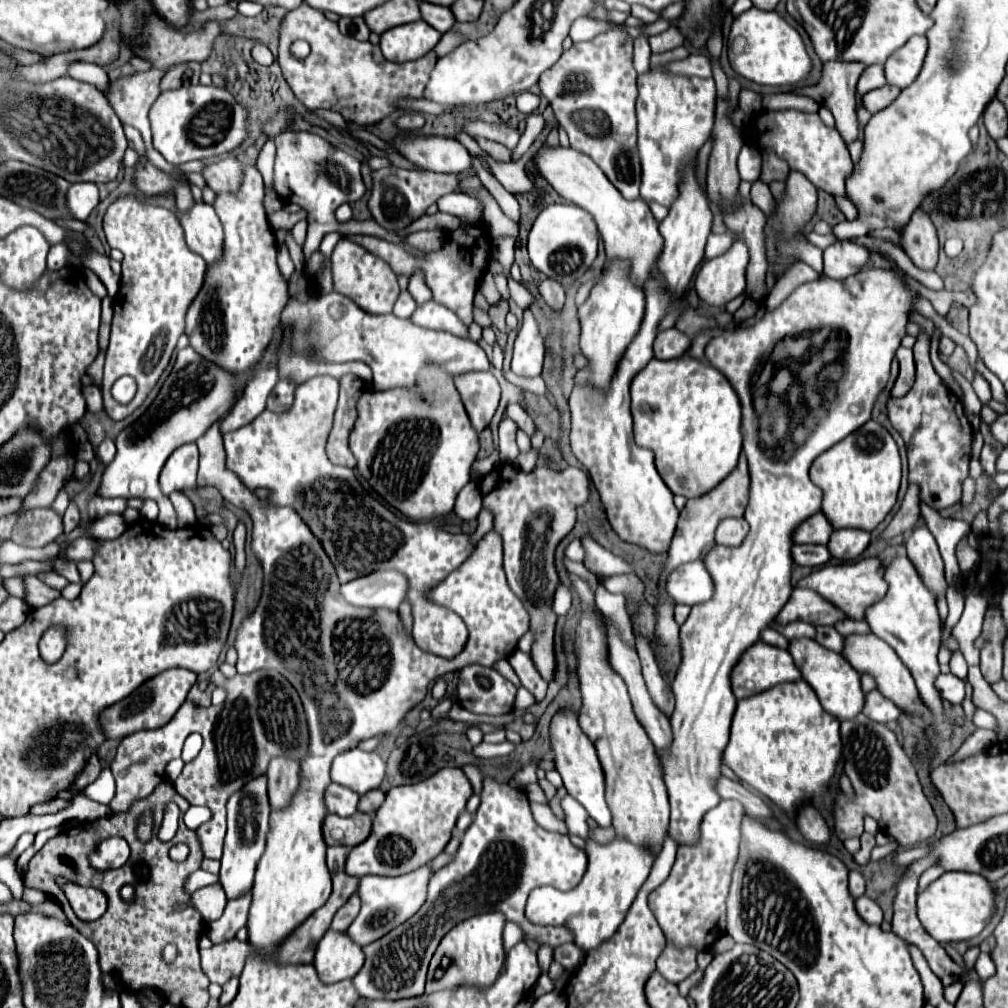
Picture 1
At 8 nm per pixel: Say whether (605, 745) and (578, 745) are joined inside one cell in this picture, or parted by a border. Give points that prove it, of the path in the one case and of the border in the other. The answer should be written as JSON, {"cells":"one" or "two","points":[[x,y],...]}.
{"cells":"two","points":[[576,713],[578,725],[586,734],[586,737],[593,743],[605,773],[606,801],[612,814],[612,825]]}

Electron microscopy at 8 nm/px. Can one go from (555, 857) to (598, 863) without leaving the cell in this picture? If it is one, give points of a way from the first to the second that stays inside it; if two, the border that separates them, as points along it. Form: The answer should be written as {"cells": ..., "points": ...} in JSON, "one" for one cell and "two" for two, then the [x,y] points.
{"cells":"two","points":[[526,903],[529,894],[538,887],[553,887],[560,891],[569,891],[576,888],[588,868],[588,858],[584,849]]}

